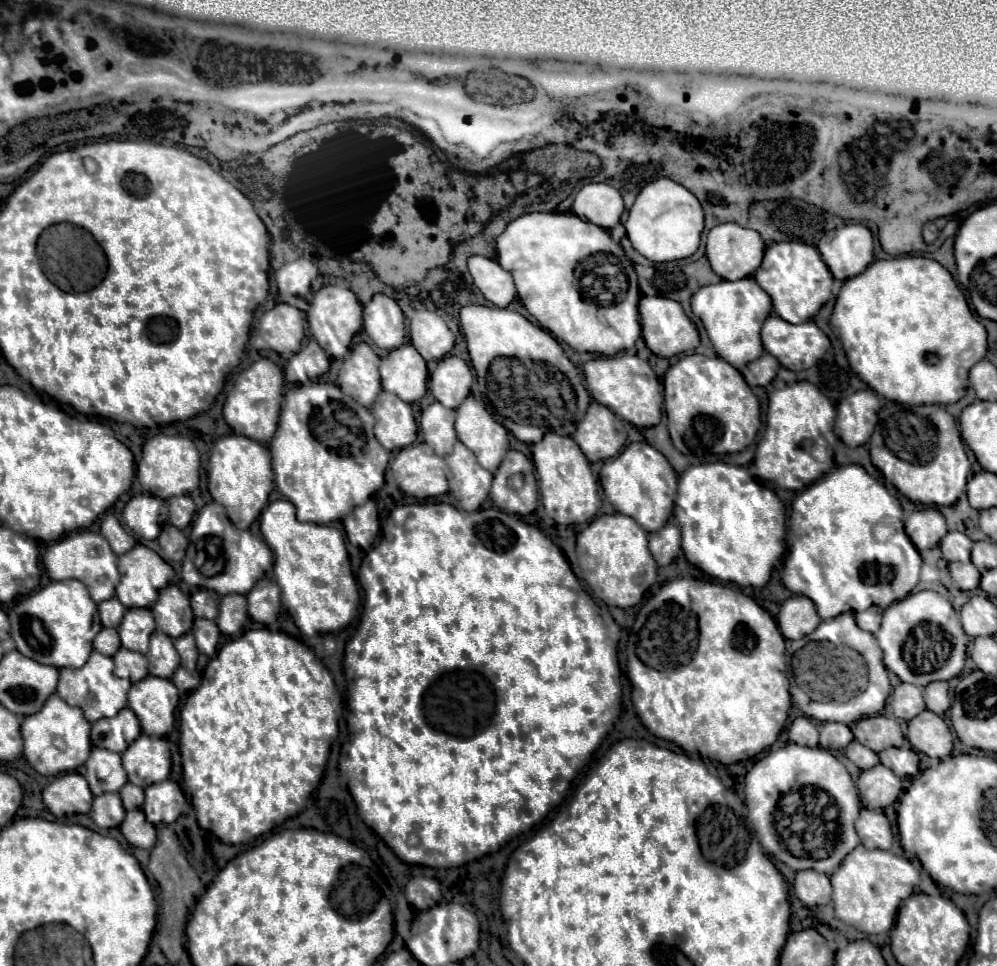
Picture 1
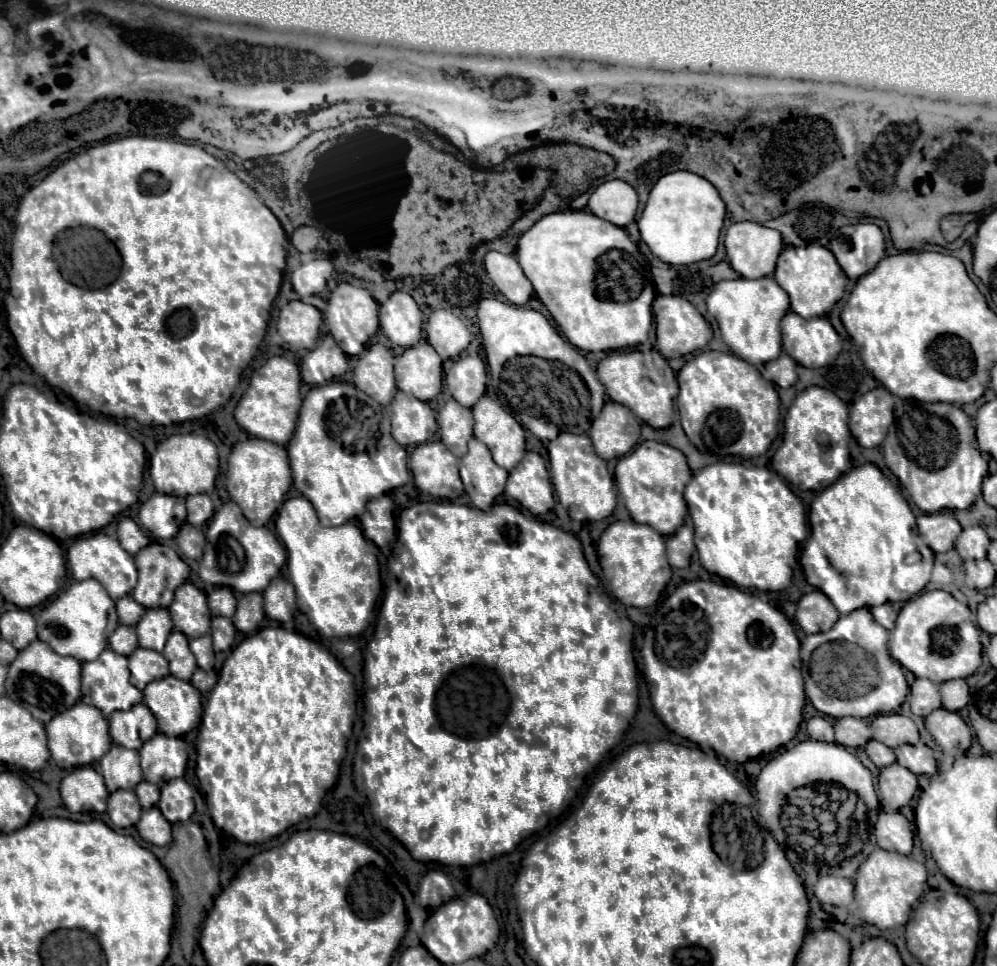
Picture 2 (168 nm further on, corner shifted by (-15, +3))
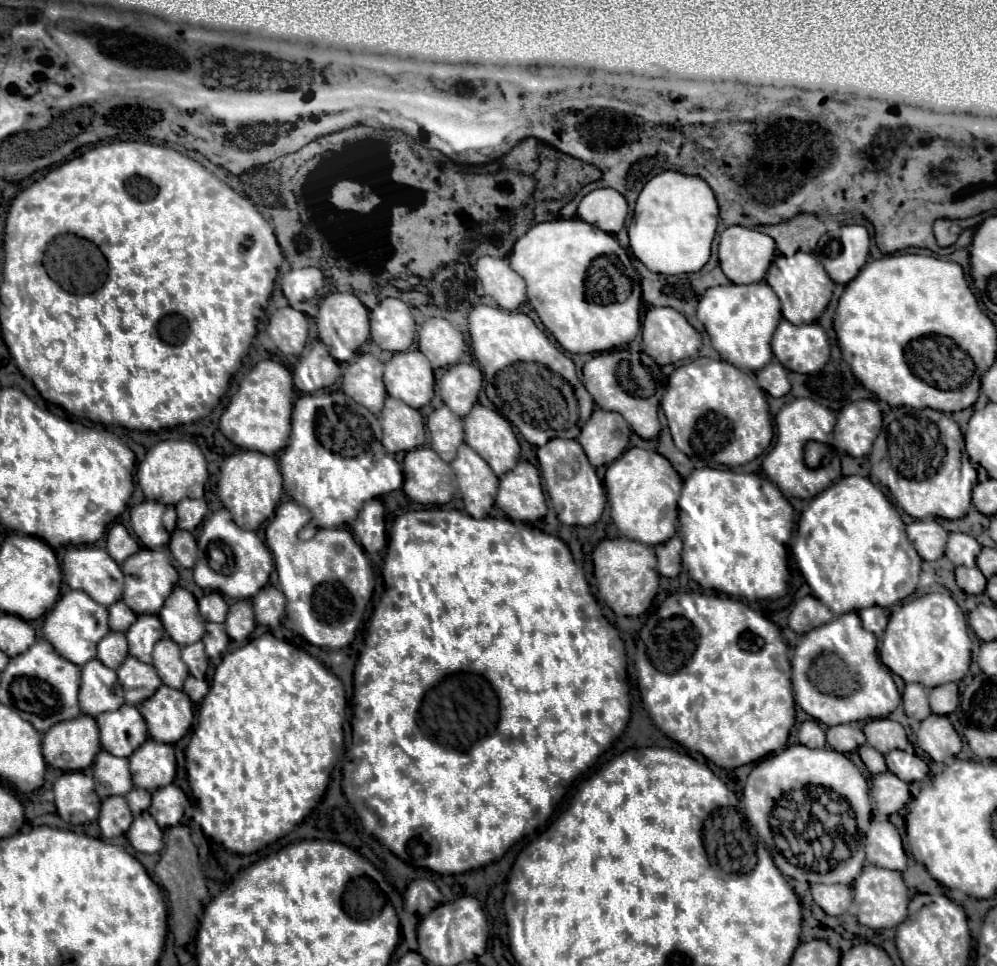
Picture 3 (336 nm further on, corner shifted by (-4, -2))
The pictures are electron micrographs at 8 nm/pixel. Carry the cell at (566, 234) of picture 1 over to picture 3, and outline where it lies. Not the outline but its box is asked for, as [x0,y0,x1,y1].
[510,219,640,353]

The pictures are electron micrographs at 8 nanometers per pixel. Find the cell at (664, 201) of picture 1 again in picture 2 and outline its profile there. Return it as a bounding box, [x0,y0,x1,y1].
[637,172,725,264]

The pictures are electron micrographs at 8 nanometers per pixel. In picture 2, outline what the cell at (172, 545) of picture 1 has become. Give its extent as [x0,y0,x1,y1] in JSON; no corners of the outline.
[179,524,205,560]

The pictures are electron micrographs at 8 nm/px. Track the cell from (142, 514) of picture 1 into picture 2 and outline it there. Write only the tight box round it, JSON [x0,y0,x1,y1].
[139,494,186,538]

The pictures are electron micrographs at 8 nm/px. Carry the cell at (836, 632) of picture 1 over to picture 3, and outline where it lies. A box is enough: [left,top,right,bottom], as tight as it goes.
[792,611,900,725]

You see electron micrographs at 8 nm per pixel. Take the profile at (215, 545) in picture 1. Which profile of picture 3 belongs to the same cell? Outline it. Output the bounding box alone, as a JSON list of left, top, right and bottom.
[194,509,274,599]

